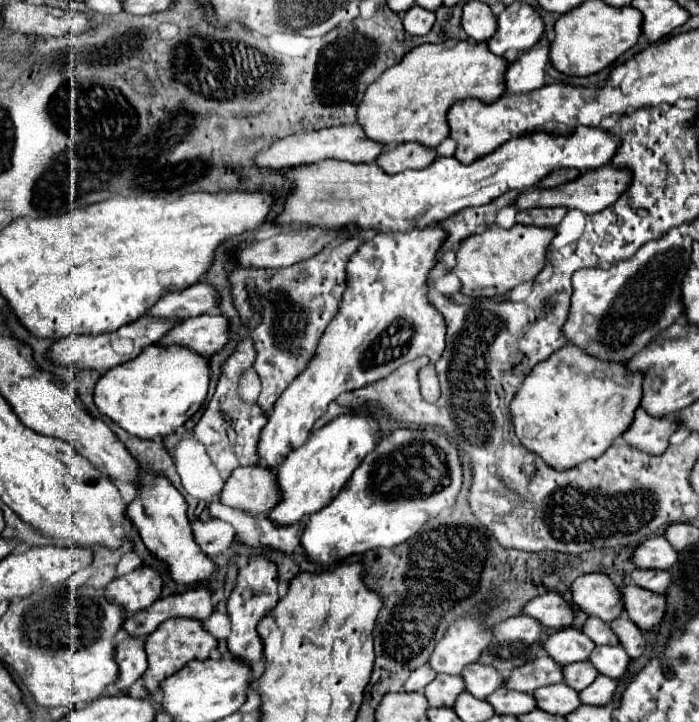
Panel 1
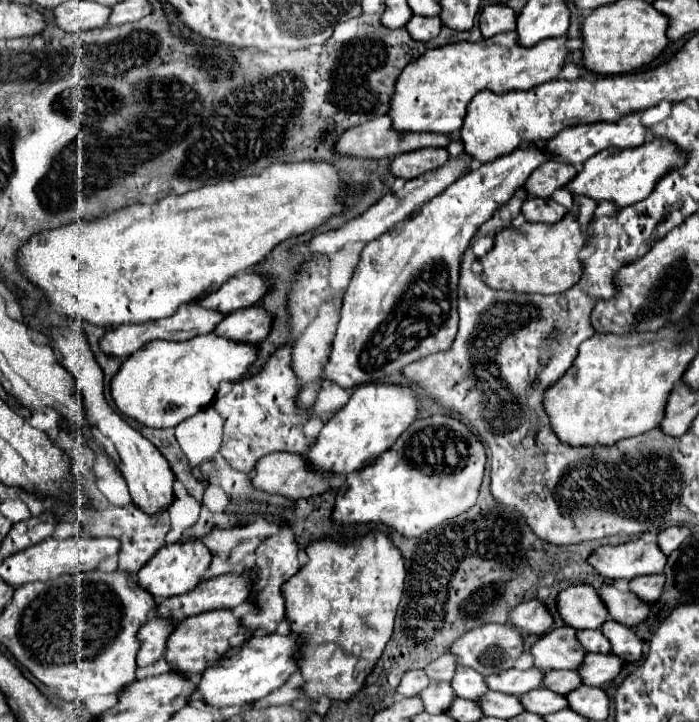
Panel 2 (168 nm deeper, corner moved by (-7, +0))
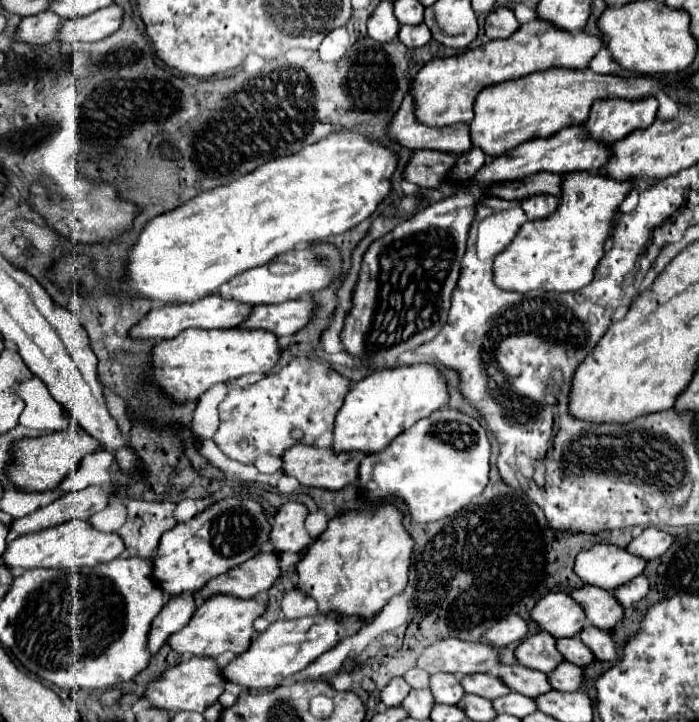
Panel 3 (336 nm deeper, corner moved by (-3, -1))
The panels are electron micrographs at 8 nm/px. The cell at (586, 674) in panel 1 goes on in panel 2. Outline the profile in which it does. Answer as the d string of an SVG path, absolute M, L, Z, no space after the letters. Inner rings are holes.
M545 671L545 689L553 689L555 693L567 695L569 691L581 685L581 677L577 671Z

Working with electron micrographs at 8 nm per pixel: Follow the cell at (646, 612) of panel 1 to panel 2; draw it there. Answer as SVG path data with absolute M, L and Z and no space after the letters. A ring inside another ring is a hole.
M601 585L597 593L605 603L609 617L621 625L635 627L649 615L649 603L637 599L637 595L631 591L619 591L613 585Z

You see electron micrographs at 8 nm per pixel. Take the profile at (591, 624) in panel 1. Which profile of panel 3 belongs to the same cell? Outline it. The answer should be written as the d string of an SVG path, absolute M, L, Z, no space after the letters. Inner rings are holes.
M573 636L573 638L561 638L557 642L557 650L561 650L563 658L573 662L573 664L579 664L579 666L587 666L595 660L593 652L581 642L579 636Z

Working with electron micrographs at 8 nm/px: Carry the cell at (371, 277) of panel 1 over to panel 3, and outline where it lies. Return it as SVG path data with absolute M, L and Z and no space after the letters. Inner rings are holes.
M569 126L551 138L533 138L493 158L471 180L459 184L449 198L425 206L413 218L403 220L375 240L363 256L351 296L351 310L341 330L347 354L365 362L373 372L393 368L399 360L397 356L419 348L441 332L451 308L451 292L459 278L467 234L475 220L475 206L487 196L485 192L491 186L523 180L541 170L557 174L575 170L597 172L605 158L609 158L609 146L597 146L597 142L585 138L581 126Z

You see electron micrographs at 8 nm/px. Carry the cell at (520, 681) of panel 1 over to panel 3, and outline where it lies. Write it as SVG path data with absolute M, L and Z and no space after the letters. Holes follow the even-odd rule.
M469 674L469 676L461 678L461 684L467 694L479 694L489 700L501 698L511 692L505 686L505 682L501 682L501 678L495 674Z

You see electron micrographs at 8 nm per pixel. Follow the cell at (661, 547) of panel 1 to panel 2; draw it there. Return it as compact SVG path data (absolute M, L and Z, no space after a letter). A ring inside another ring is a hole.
M635 539L623 545L601 545L589 555L589 565L607 579L627 579L663 573L667 555L655 543Z

